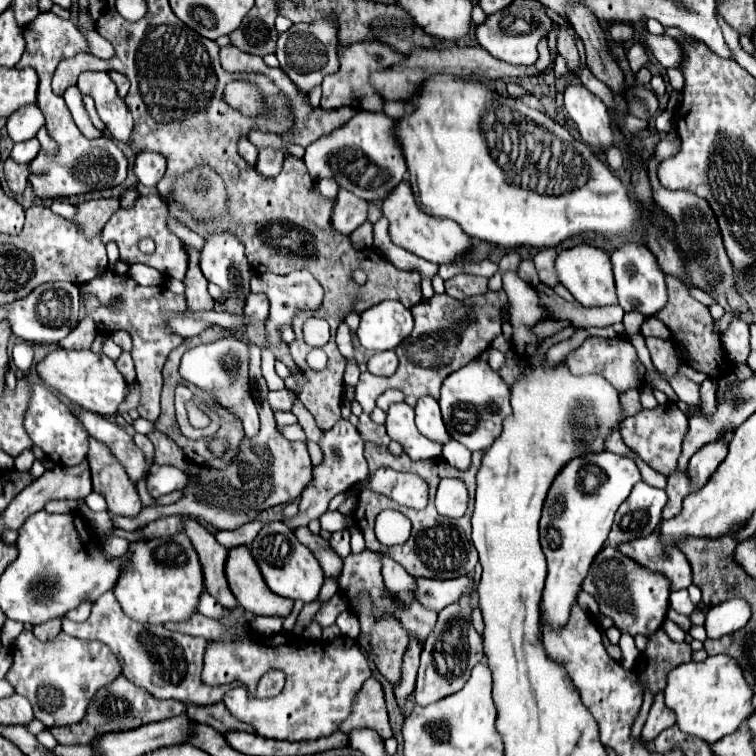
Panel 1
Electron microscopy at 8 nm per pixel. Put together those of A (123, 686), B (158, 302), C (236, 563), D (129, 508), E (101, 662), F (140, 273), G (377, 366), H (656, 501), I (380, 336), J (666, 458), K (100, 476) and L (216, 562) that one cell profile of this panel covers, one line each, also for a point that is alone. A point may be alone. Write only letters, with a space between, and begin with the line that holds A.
A
B
C
D K
E
F
G
H
I
J
L

